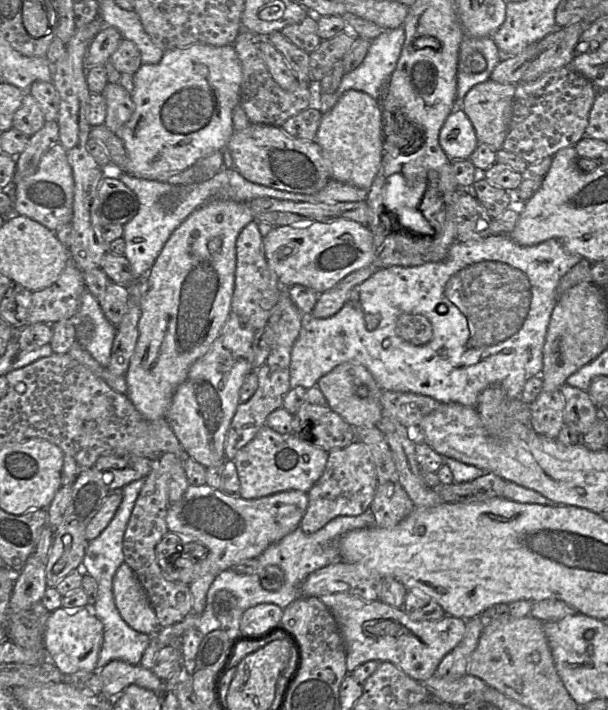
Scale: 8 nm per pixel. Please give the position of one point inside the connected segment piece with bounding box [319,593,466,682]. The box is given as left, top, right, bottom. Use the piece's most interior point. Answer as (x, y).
(373, 630)

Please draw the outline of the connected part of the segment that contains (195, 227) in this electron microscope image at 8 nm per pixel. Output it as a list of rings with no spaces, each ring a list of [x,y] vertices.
[[[210,200],[193,211],[172,233],[163,249],[159,253],[145,279],[147,291],[141,300],[141,315],[138,322],[138,339],[133,355],[130,359],[128,369],[125,373],[127,383],[126,395],[146,419],[155,420],[165,418],[172,397],[177,387],[185,381],[191,365],[203,356],[210,348],[213,341],[218,337],[225,321],[231,312],[231,300],[234,290],[235,269],[236,269],[236,240],[242,229],[253,221],[253,215],[248,202]]]

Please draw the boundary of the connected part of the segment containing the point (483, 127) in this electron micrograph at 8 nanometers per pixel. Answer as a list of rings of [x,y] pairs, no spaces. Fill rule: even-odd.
[[[492,80],[479,83],[463,98],[462,110],[471,121],[478,143],[489,145],[494,151],[502,149],[509,130],[516,84],[498,83]]]

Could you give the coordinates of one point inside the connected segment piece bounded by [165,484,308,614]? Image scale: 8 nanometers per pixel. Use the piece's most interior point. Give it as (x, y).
(232, 529)

